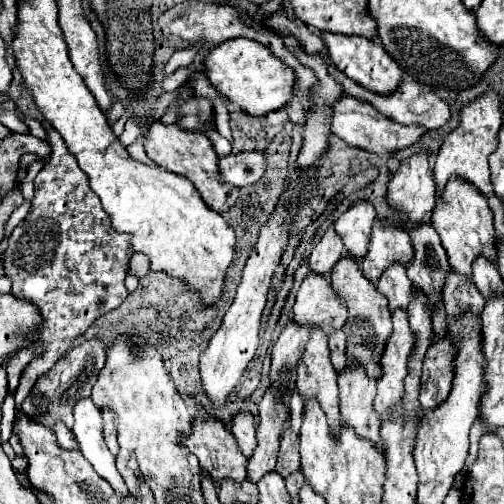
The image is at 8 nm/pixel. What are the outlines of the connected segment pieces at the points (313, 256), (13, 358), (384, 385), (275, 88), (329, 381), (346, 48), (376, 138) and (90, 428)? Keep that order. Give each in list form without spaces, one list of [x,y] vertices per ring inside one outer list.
[[[330,224],[322,236],[322,240],[314,246],[314,250],[310,252],[308,258],[308,268],[312,272],[324,274],[328,276],[330,270],[334,268],[334,264],[342,258],[344,252],[344,244],[342,238],[338,238],[338,232],[334,232],[334,226]]]
[[[31,346],[10,355],[6,364],[9,390],[13,393],[16,392],[22,370],[42,352],[44,352],[44,348],[35,349]]]
[[[398,308],[398,312],[392,312],[392,322],[394,330],[382,352],[382,376],[378,380],[378,394],[374,398],[374,410],[378,412],[380,420],[388,418],[390,406],[398,404],[404,394],[402,380],[406,376],[406,360],[410,356],[410,348],[414,346],[414,334],[408,326],[406,310]]]
[[[248,38],[224,40],[212,48],[204,58],[204,74],[224,98],[238,104],[246,114],[252,116],[264,116],[272,110],[278,110],[292,98],[294,72],[266,46]]]
[[[318,328],[310,332],[310,340],[306,344],[306,350],[302,358],[298,360],[298,378],[296,388],[308,398],[318,398],[322,410],[328,416],[332,432],[338,432],[340,428],[340,410],[338,410],[338,384],[336,384],[336,372],[330,364],[330,348],[328,348],[328,336],[322,336]]]
[[[324,32],[320,34],[330,50],[330,58],[336,64],[336,68],[340,72],[344,72],[348,78],[352,78],[354,82],[362,84],[368,90],[380,92],[380,94],[388,94],[392,92],[398,84],[400,84],[400,76],[402,70],[398,68],[398,64],[384,52],[384,48],[380,44],[376,44],[370,38],[360,38],[360,36],[346,36],[346,34],[332,34],[332,32]]]
[[[342,94],[340,100],[334,100],[330,126],[332,126],[332,134],[336,134],[344,142],[348,142],[350,146],[358,146],[358,148],[364,148],[364,150],[376,152],[376,154],[386,154],[386,152],[406,148],[406,146],[418,142],[420,136],[426,132],[424,126],[402,126],[402,124],[382,116],[378,110],[372,108],[372,104],[352,98],[348,94]]]
[[[82,398],[74,406],[74,426],[72,432],[80,444],[80,452],[92,464],[92,468],[100,474],[100,478],[108,480],[114,490],[126,494],[126,484],[116,470],[114,454],[108,450],[102,432],[102,410],[92,404],[90,398]]]

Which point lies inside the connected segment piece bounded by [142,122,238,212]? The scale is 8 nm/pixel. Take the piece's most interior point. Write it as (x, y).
(186, 153)

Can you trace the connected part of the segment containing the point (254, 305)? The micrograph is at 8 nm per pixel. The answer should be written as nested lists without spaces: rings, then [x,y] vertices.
[[[284,192],[280,196],[278,208],[274,210],[274,214],[270,216],[270,220],[262,226],[258,242],[244,266],[242,272],[242,280],[238,286],[238,292],[234,296],[232,306],[228,308],[218,332],[212,336],[208,348],[200,354],[200,376],[202,376],[202,384],[206,394],[210,396],[210,400],[214,402],[214,406],[222,406],[228,398],[228,394],[232,392],[232,388],[238,384],[238,380],[242,378],[248,362],[254,358],[256,348],[258,348],[258,332],[260,332],[260,316],[266,304],[266,294],[268,294],[268,286],[270,286],[270,278],[280,262],[280,256],[284,252],[284,246],[288,242],[288,230],[282,226],[282,222],[286,220],[286,210],[282,208],[286,200],[292,200],[292,192]]]

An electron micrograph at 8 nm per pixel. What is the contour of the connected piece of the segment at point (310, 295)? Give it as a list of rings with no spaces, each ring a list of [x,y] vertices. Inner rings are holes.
[[[308,272],[296,296],[294,320],[310,326],[320,324],[324,332],[330,334],[332,330],[344,326],[346,302],[340,296],[334,296],[330,280],[324,276],[310,276]]]

